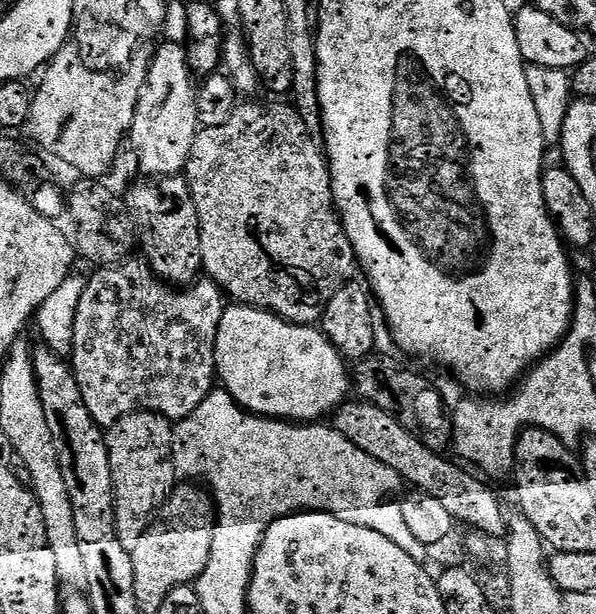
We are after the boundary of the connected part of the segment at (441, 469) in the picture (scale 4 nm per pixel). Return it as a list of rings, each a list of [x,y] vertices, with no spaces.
[[[349,399],[336,410],[333,419],[332,428],[338,429],[348,441],[355,443],[359,451],[391,467],[391,471],[398,473],[406,486],[413,485],[409,487],[420,491],[426,497],[439,500],[447,507],[454,522],[463,521],[470,525],[470,530],[486,533],[494,539],[506,536],[505,509],[501,506],[496,491],[488,485],[490,482],[470,471],[464,464],[456,460],[448,461],[448,456],[444,452],[431,450],[427,443],[417,438],[407,427],[403,427],[403,423],[397,417],[365,400]]]

